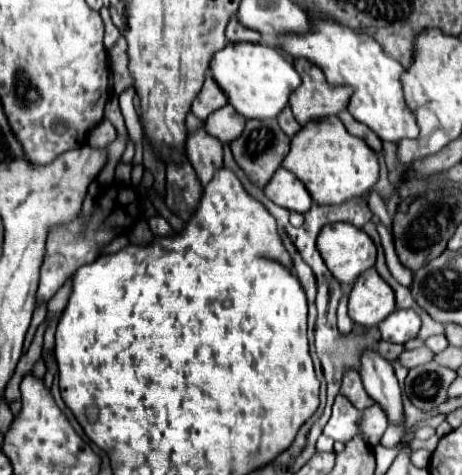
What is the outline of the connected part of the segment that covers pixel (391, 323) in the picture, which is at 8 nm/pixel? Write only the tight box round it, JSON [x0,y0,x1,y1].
[378,310,420,344]

